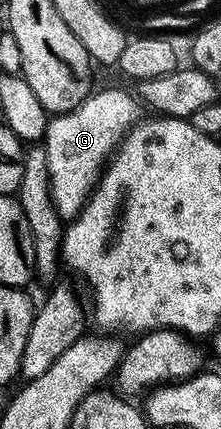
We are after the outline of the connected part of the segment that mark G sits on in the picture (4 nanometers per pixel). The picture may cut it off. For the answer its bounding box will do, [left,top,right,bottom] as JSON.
[44,87,140,221]

